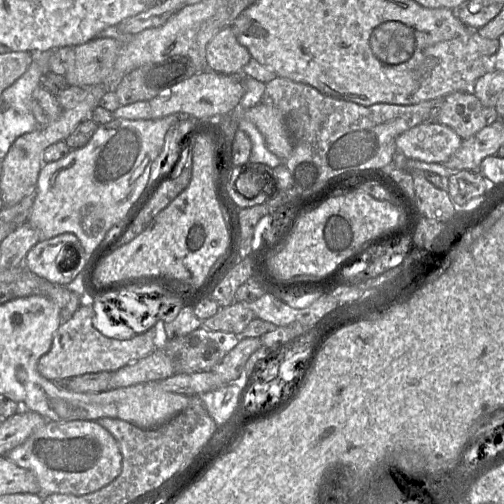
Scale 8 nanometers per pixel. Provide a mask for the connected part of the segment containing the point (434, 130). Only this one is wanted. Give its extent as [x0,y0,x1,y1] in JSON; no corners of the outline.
[396,122,462,163]

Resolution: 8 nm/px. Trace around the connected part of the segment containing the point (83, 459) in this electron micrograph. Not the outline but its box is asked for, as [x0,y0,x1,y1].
[6,421,122,497]

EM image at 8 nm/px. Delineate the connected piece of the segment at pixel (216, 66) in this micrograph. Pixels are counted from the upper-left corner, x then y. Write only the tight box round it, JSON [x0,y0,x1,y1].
[206,27,252,75]

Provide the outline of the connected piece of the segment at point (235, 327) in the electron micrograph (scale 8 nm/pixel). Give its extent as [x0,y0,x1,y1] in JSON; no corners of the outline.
[201,302,255,335]

